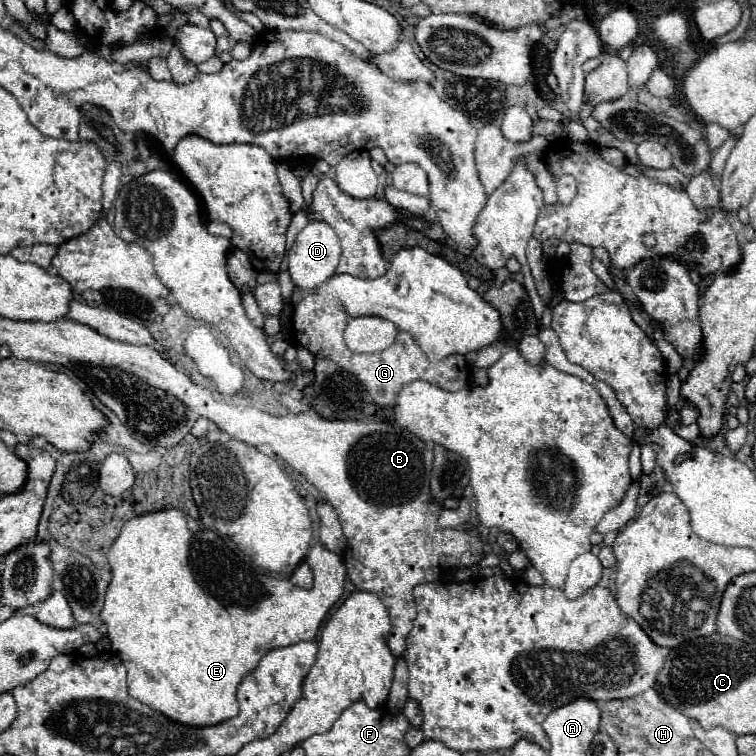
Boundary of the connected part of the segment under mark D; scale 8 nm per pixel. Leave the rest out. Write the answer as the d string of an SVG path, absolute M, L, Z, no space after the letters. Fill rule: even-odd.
M308 221L308 225L298 233L294 247L288 253L288 271L292 275L294 285L302 289L314 289L336 273L338 259L340 259L340 241L334 229L324 221Z

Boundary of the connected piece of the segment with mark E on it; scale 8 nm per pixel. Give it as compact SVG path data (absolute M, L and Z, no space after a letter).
M166 507L160 511L148 511L144 515L138 515L130 521L124 523L118 539L112 543L110 551L108 551L108 563L112 567L112 581L106 589L106 601L102 607L102 621L108 629L108 639L112 643L112 651L120 657L122 653L122 663L128 669L128 693L142 701L144 705L158 709L160 713L164 713L166 717L184 723L184 725L218 725L224 719L232 719L238 715L238 701L236 701L236 689L240 685L240 681L256 669L258 661L262 659L262 655L266 651L270 651L272 647L284 647L284 645L294 645L298 641L314 641L316 633L320 629L320 623L324 619L324 615L330 611L330 607L340 599L342 589L344 589L344 579L346 579L346 567L340 555L328 551L322 543L316 543L310 553L306 563L312 569L314 575L314 587L312 589L300 589L296 587L290 579L278 579L278 577L270 577L260 573L258 569L250 569L250 567L240 567L240 555L224 541L224 537L220 537L218 533L214 533L212 529L200 529L196 533L192 533L186 525L186 515L182 509L176 507Z

